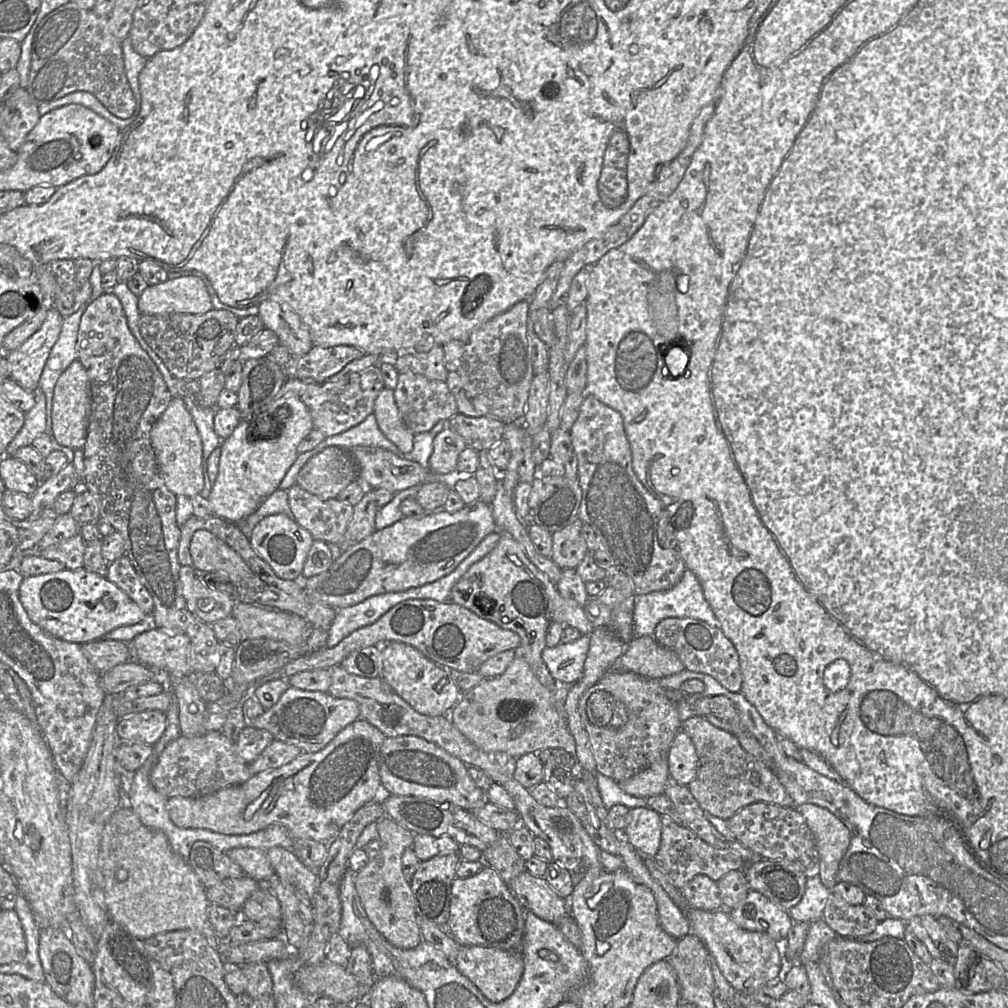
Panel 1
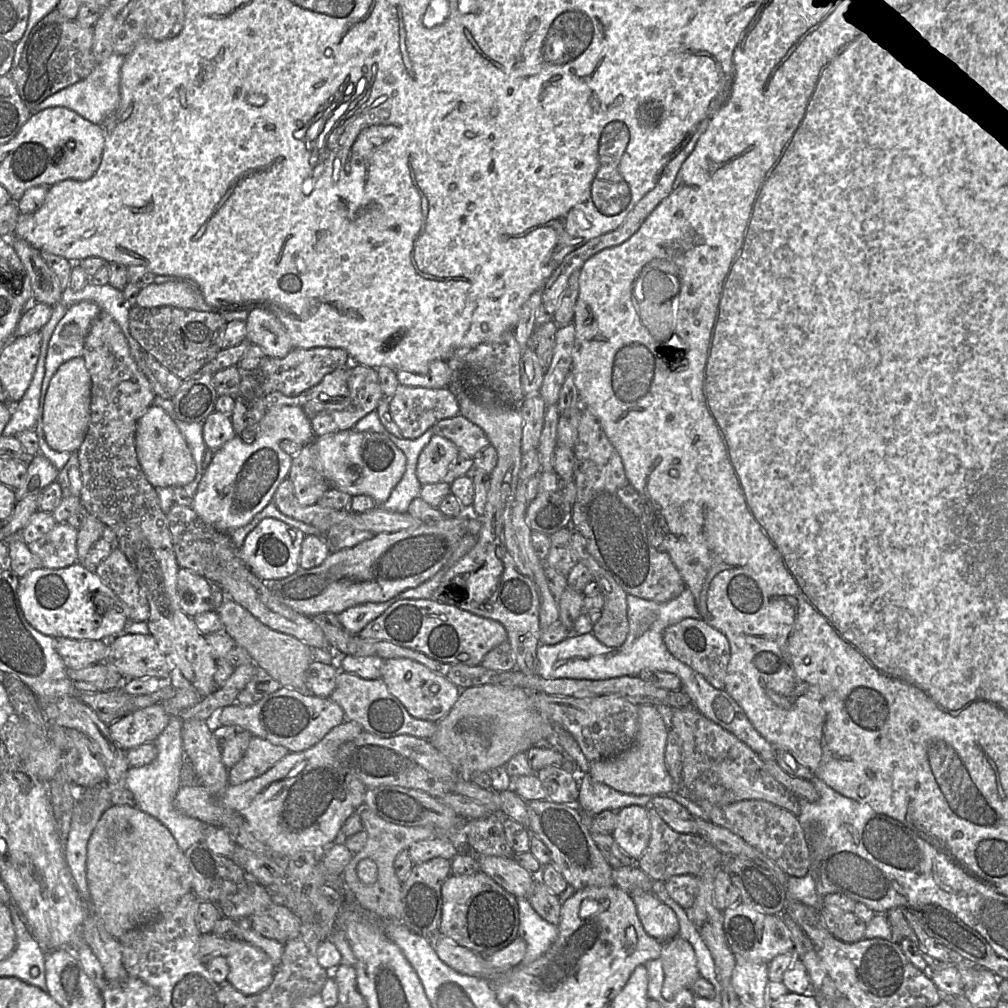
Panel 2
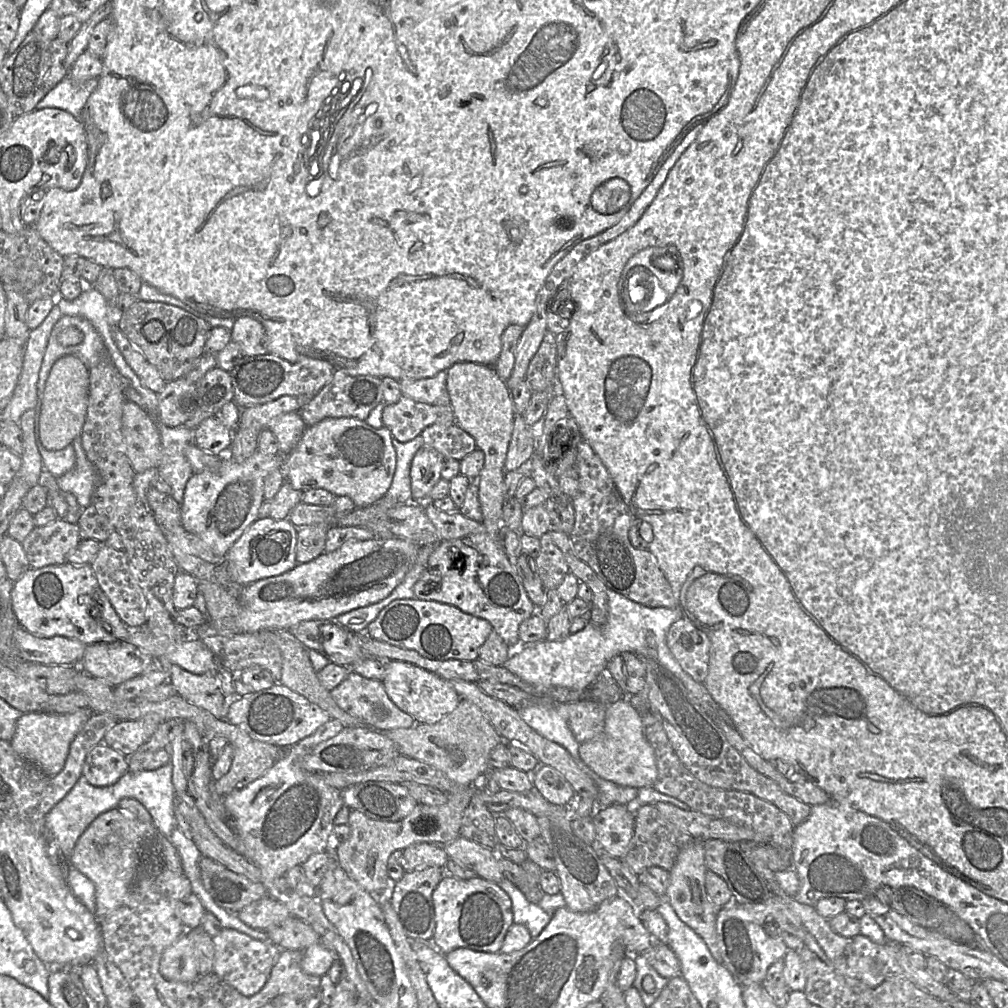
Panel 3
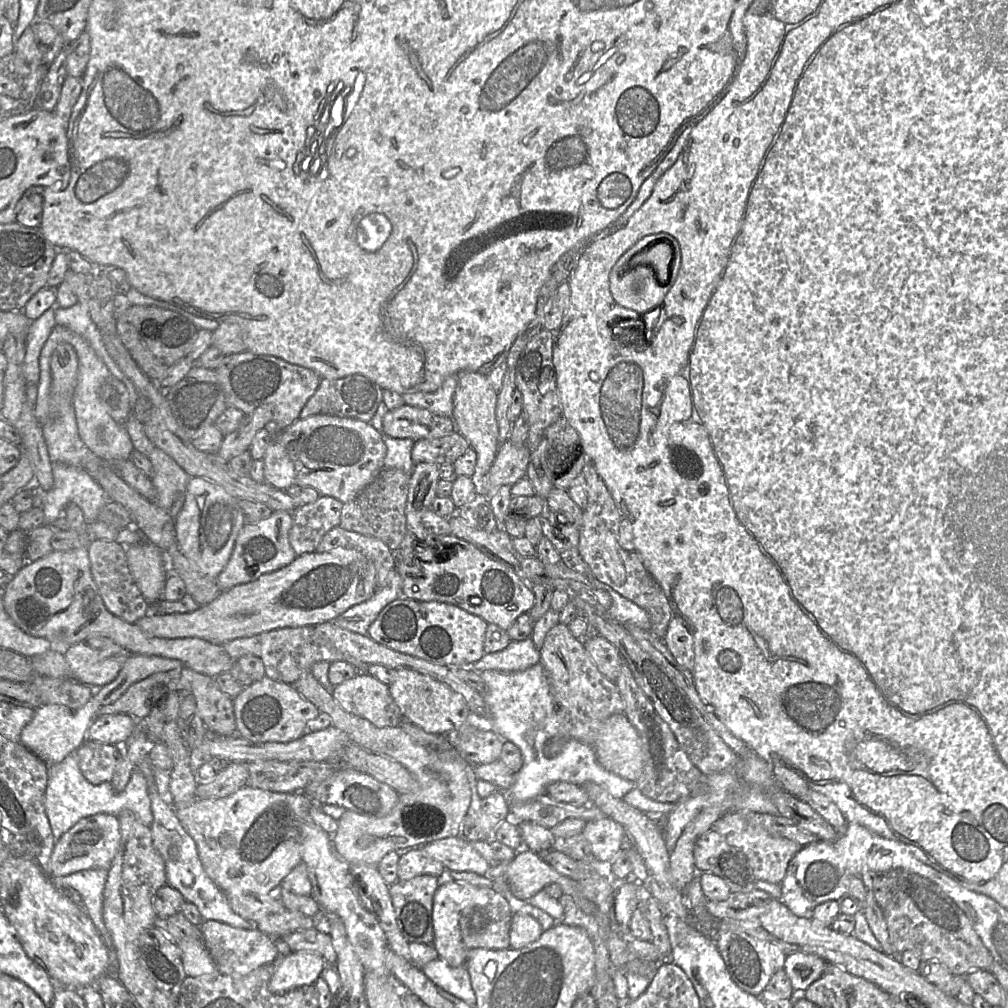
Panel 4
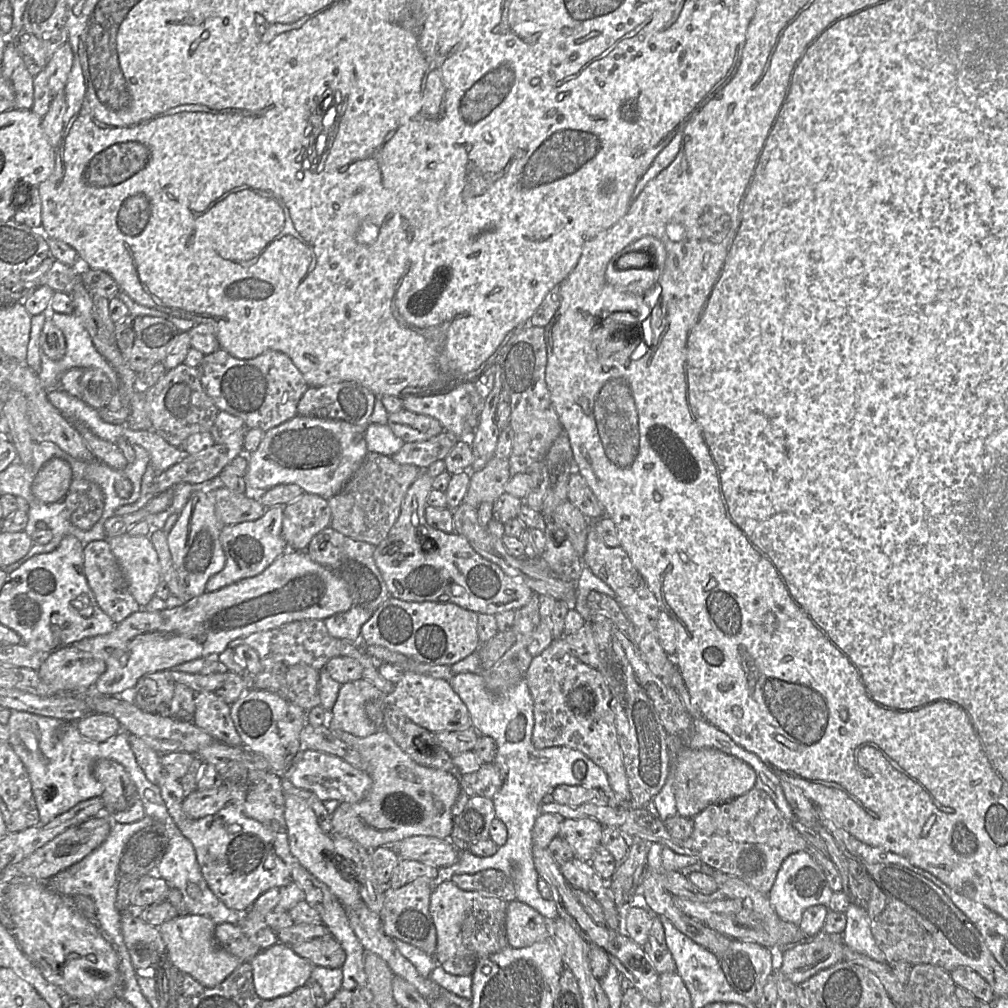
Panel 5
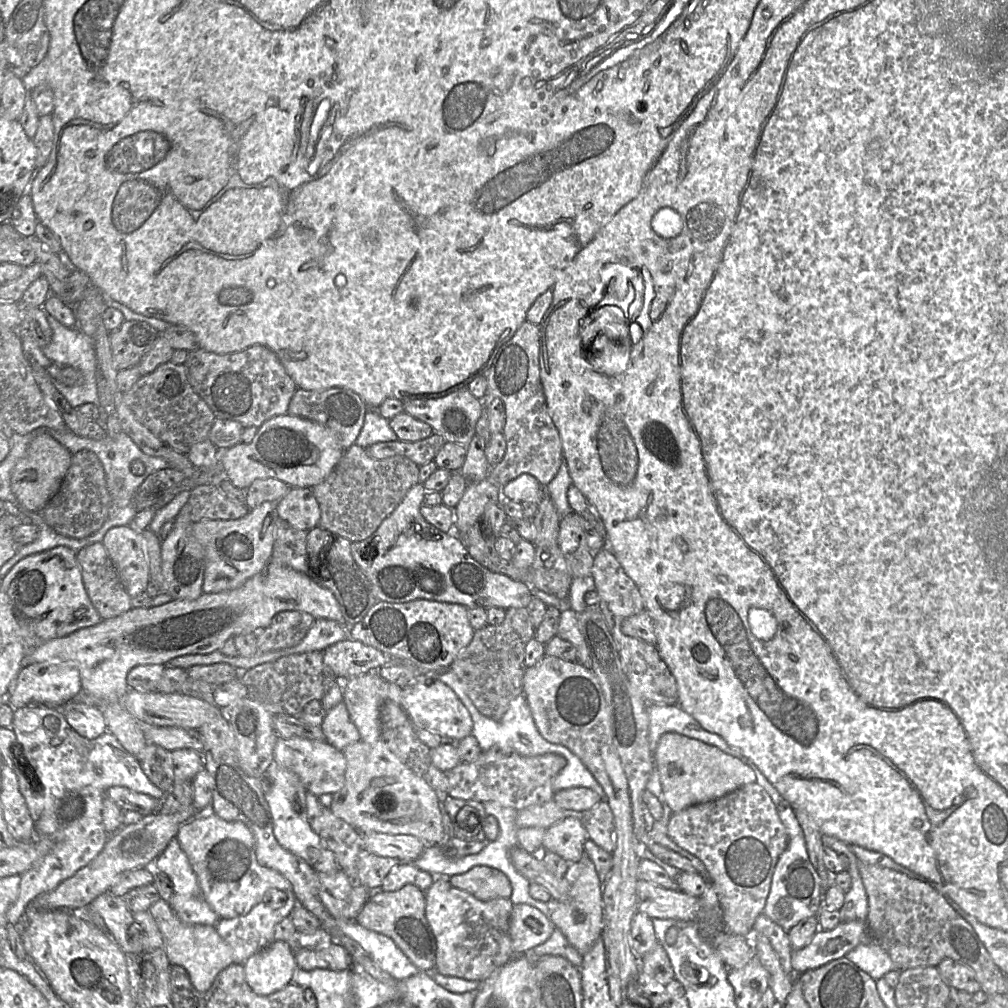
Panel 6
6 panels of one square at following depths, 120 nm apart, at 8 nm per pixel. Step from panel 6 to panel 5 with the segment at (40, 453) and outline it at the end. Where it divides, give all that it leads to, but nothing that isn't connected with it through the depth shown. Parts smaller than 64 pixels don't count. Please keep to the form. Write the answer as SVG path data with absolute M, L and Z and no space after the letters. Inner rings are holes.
M60 458L47 461L36 473L31 490L43 503L54 503L66 495L73 479L70 464Z

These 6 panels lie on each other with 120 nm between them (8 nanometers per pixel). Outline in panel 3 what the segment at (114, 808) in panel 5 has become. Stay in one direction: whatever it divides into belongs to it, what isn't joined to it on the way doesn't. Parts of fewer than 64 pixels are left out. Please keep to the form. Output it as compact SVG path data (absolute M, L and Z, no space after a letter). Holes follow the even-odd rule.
M101 742L87 753L82 774L91 785L103 787L114 784L127 771L127 757Z

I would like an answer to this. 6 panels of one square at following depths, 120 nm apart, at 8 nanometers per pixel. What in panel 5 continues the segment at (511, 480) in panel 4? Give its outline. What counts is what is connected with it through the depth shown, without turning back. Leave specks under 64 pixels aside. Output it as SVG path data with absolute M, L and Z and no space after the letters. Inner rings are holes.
M493 457L480 471L471 473L471 481L468 487L464 503L477 508L484 502L495 502L505 492L505 486L511 479L508 459Z

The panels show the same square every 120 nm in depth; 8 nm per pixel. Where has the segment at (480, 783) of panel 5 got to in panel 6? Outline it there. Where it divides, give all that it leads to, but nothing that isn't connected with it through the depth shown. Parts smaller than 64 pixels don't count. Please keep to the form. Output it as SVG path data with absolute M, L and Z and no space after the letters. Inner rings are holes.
M497 748L483 752L475 761L444 771L449 784L449 796L473 799L479 802L493 801L504 807L520 810L552 800L553 777L565 766L566 759L550 753L526 757L519 754L504 754Z

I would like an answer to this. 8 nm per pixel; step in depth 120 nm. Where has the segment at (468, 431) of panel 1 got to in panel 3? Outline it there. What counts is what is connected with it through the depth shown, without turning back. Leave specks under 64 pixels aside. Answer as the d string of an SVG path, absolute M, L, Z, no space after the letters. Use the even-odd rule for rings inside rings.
M457 423L452 425L433 424L425 428L420 435L424 445L433 448L445 459L461 461L477 449L475 439Z

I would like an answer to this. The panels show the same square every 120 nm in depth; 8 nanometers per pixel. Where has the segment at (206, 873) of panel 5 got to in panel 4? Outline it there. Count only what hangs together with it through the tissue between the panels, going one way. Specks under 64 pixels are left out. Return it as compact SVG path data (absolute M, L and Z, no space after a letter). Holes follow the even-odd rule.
M246 785L224 798L196 798L189 806L176 809L175 813L195 841L205 872L224 893L269 894L275 887L280 887L283 878L301 863L302 825L310 820L310 811L315 804L304 791L278 793Z

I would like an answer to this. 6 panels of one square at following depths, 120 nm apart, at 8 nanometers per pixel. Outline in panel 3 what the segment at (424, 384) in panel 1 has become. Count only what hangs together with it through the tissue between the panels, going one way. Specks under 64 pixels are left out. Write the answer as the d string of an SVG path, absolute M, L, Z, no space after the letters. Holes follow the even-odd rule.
M404 395L398 402L387 404L382 414L383 424L400 442L408 442L433 424L452 425L455 415L451 405L432 405Z

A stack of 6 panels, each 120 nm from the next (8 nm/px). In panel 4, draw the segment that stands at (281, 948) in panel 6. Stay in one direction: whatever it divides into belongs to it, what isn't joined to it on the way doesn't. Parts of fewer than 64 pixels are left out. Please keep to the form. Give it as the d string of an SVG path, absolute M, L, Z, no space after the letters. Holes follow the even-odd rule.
M290 952L275 961L268 987L273 993L283 993L303 985L314 984L327 966L324 958L315 952Z

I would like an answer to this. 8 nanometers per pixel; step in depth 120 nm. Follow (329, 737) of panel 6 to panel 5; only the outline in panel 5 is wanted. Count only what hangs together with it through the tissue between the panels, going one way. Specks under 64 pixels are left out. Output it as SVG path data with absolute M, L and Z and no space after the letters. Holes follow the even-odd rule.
M364 678L341 684L326 725L331 730L342 730L357 737L369 736L379 728L368 718L366 703L377 700L385 704L390 697Z

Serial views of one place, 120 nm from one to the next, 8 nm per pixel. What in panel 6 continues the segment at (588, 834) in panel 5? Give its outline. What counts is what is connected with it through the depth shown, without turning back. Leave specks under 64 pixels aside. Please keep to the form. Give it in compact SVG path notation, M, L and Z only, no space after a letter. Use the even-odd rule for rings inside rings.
M569 816L545 829L542 848L556 853L569 863L580 860L588 839L580 817Z

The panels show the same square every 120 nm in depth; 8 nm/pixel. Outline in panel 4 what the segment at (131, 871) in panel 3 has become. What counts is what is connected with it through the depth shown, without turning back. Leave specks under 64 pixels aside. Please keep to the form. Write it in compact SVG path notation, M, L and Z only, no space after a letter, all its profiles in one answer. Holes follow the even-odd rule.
M99 813L78 821L55 842L47 868L52 877L64 877L82 870L111 868L121 841L118 816Z

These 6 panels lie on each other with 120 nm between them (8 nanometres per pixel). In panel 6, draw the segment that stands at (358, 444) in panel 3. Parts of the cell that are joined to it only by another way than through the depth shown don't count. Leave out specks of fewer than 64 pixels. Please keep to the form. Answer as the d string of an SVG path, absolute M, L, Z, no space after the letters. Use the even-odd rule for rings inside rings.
M285 414L285 415L273 417L270 420L266 421L263 425L261 425L258 428L258 431L255 437L250 443L245 444L245 443L240 442L230 448L219 449L218 461L223 465L224 476L228 480L230 480L233 485L243 490L246 490L255 480L266 479L266 478L275 478L275 479L281 480L284 483L287 483L290 487L312 488L320 484L321 482L323 482L332 473L332 471L334 470L334 468L340 461L345 450L346 449L344 449L343 446L341 445L339 437L331 429L327 428L324 425L321 425L319 423L316 423L316 422L313 422L307 419Z

